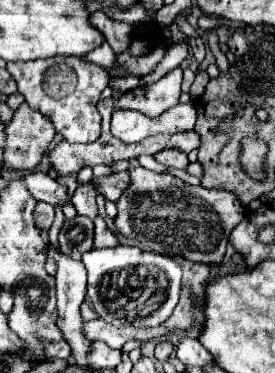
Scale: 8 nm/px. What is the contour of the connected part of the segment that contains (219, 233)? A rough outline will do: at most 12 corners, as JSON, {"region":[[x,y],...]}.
{"region":[[132,167],[114,225],[144,251],[220,263],[238,197]]}

